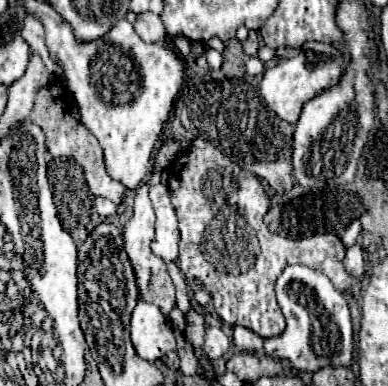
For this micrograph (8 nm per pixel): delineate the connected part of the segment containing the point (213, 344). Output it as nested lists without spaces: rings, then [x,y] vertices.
[[[209,326],[207,334],[205,334],[205,346],[203,350],[207,352],[209,360],[221,358],[227,350],[229,350],[229,338],[225,336],[225,332],[217,326]]]

